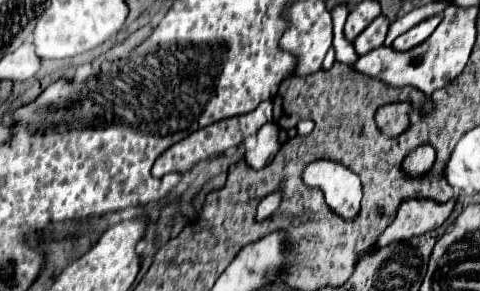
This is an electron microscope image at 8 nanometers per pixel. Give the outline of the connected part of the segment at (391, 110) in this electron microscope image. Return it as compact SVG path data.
M408 102L382 106L376 112L376 124L380 126L380 130L386 136L398 136L408 126L408 112L410 112L410 104Z

